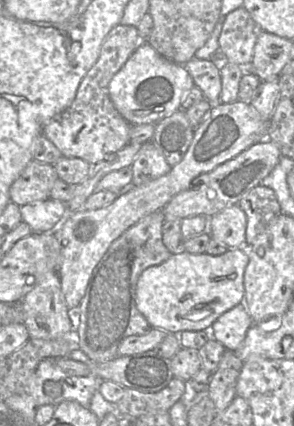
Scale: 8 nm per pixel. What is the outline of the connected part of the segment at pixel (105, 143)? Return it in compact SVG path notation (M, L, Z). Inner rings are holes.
M118 24L105 37L97 61L81 80L72 104L48 121L42 135L50 140L64 157L80 158L95 165L130 143L132 125L115 108L108 91L112 77L130 55L146 43L137 28Z

